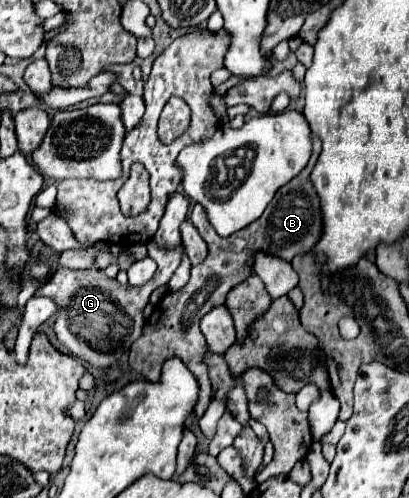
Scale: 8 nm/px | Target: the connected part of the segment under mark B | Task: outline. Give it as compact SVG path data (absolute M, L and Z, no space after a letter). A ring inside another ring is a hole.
M313 135L313 153L311 153L307 167L297 177L293 177L287 185L283 185L283 189L279 189L279 193L275 195L275 199L271 201L267 211L257 221L247 225L247 229L233 233L231 237L217 237L217 233L215 233L215 229L211 229L211 223L207 221L207 215L203 213L203 209L199 209L199 205L193 205L189 219L199 229L201 237L205 237L211 253L207 255L207 259L201 265L195 265L191 269L191 279L183 289L165 293L163 299L155 305L153 315L143 325L141 337L131 345L129 365L133 367L133 371L147 375L149 381L157 381L163 361L173 355L181 357L201 383L201 397L199 397L199 403L195 405L197 417L201 417L205 413L205 409L211 401L211 395L213 395L211 383L207 377L207 365L203 363L205 337L199 329L199 319L203 317L203 313L225 303L229 289L235 287L237 283L245 281L251 275L253 255L257 251L265 251L269 255L277 255L285 261L291 261L295 255L309 253L313 249L313 245L317 243L319 233L321 233L321 211L319 211L319 197L309 183L309 173L317 161L319 153L321 153L321 141L317 135ZM155 331L165 331L163 339L159 335L159 341L155 341ZM169 339L175 341L173 347L169 347Z

